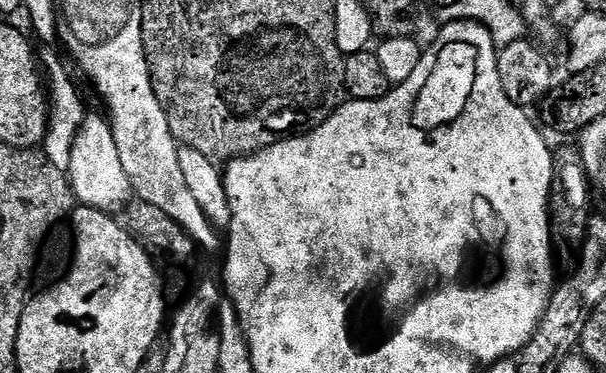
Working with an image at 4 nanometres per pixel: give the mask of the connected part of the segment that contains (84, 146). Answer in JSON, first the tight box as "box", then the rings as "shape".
{"box":[68,114,131,211],"shape":[[[91,114],[87,116],[78,130],[76,141],[72,147],[70,170],[68,172],[75,200],[83,206],[114,211],[128,197],[131,198],[131,181],[128,179],[124,165],[121,164],[120,151],[116,146],[115,135],[109,122]]]}

